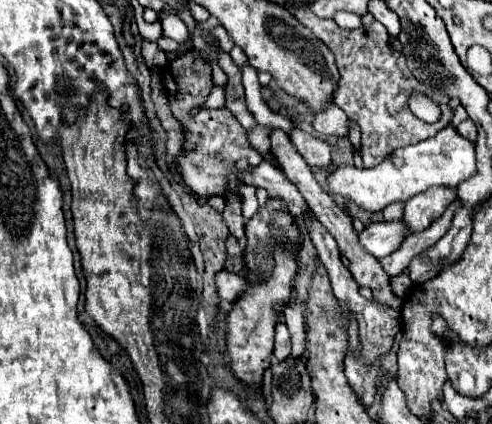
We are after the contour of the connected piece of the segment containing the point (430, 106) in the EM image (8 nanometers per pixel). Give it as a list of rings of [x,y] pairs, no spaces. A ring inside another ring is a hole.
[[[412,93],[412,97],[408,99],[408,107],[418,119],[426,123],[436,123],[440,119],[440,105],[424,93]]]

